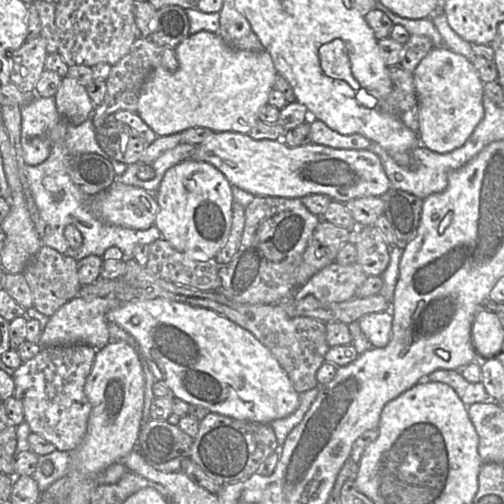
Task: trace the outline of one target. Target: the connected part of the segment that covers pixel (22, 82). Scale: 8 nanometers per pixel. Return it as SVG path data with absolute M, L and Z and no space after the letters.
M41 34L27 40L12 57L10 81L24 92L34 92L45 69L47 41Z

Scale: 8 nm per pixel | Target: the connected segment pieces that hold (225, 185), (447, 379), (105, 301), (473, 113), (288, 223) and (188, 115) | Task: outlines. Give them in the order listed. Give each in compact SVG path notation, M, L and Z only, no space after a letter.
M186 159L170 167L160 182L154 226L174 249L197 261L215 259L231 228L233 196L231 184L214 166Z
M436 370L430 373L426 379L432 382L448 384L456 391L462 402L467 406L490 400L490 396L482 382L471 383L467 381L459 370Z
M76 296L63 305L53 316L43 329L40 344L43 346L87 344L95 349L100 349L110 342L110 333L106 314L109 310L118 307L121 303L116 298L100 297L85 299Z
M434 47L416 67L413 80L421 145L440 154L463 146L484 116L484 83L471 61L447 47Z
M254 197L244 208L245 223L238 249L227 264L220 265L219 293L231 301L249 305L276 304L292 295L296 289L296 269L320 218L309 212L300 199Z
M199 31L190 34L175 48L178 68L169 71L157 67L143 84L137 106L137 114L156 133L169 136L195 127L205 127L215 133L238 132L247 134L259 120L262 107L268 104L270 92L275 89L276 68L270 54L265 51L238 50L227 45L217 34Z

